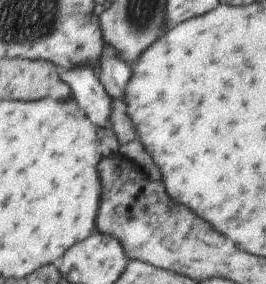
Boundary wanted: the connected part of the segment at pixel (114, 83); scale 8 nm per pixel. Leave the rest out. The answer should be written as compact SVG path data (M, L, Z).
M116 53L113 58L105 58L101 54L96 74L105 92L112 99L122 100L124 98L125 87L131 76L129 64L117 57Z

